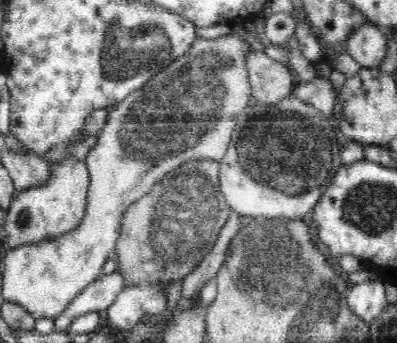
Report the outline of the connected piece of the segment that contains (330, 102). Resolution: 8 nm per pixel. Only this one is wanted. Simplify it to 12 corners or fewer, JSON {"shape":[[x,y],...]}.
{"shape":[[330,79],[297,83],[292,95],[332,117],[337,92]]}

